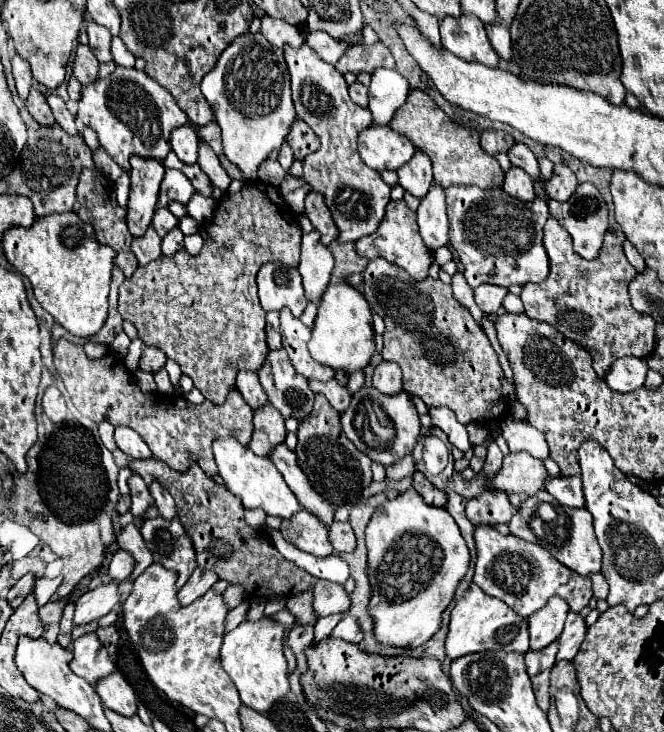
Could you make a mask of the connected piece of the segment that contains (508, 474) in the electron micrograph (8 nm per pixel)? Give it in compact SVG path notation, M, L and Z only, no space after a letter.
M508 453L496 479L492 481L500 491L514 491L522 495L534 495L544 489L548 471L544 463L528 453Z

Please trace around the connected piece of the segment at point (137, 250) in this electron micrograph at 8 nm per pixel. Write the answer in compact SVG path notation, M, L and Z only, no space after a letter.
M150 225L142 237L132 239L132 253L136 255L140 265L146 265L146 263L150 263L162 255L160 243L162 243L160 237L156 235L156 231L152 231L152 225Z

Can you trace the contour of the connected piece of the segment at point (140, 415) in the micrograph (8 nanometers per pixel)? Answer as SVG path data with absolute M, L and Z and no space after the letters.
M60 339L54 349L54 365L62 377L66 391L70 393L76 409L94 423L108 421L114 427L124 425L134 429L150 447L152 457L160 459L176 471L188 471L190 461L196 461L206 475L216 477L216 463L212 455L212 441L230 435L248 447L252 437L252 411L242 399L240 391L230 391L224 405L212 405L204 401L200 405L182 408L180 397L162 393L142 393L136 379L126 371L124 361L116 353L108 353L102 359L88 359L80 345Z

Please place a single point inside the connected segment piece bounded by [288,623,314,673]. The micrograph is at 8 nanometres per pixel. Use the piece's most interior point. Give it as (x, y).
(301, 636)

